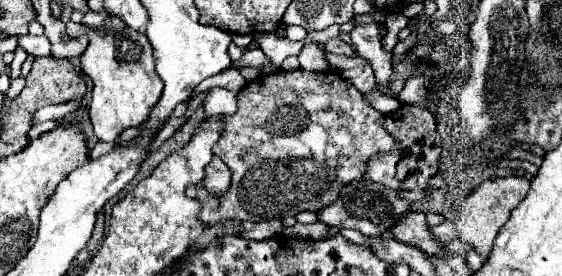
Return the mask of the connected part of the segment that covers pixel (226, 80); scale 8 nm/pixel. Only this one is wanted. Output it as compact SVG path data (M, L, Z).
M232 68L225 70L218 75L206 78L192 92L189 99L194 99L199 93L213 87L222 87L229 91L238 93L245 85L246 80L241 75L239 69Z

